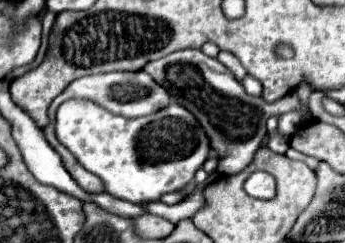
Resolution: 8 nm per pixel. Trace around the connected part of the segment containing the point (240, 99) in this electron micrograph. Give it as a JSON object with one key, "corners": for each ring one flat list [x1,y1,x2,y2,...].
{"corners":[[187,48,163,56,155,62,149,62,143,70,149,72,151,78,171,94,173,102,181,104,197,118,199,126,209,138,211,150,215,150,215,154,219,156,219,164,217,164,219,174,223,176,237,174,247,166,247,162,251,162,255,150,263,144,267,136,265,122,269,116,285,114,291,110,301,112,303,118,311,116,311,110,299,100,295,92,273,103,265,102,263,98,249,96,231,72,215,72,203,62,207,62,207,56,201,50]]}

